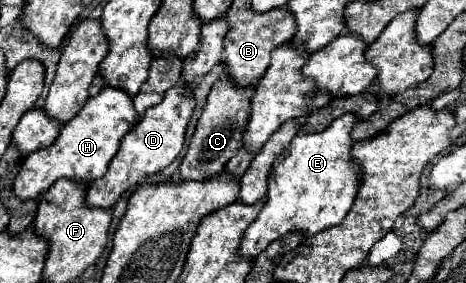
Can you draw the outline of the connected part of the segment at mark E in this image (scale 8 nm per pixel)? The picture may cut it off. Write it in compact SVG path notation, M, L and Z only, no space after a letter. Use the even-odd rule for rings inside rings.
M342 115L322 133L304 133L292 139L282 161L276 163L268 175L266 201L240 241L240 259L252 261L274 239L282 239L286 233L304 233L304 237L314 237L316 233L344 221L354 203L360 183L358 179L362 177L358 173L360 169L354 167L350 159L350 131L354 123L354 115Z

